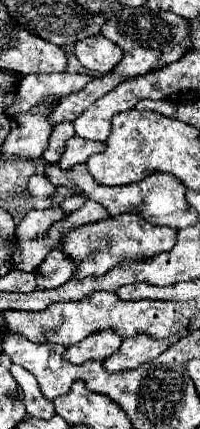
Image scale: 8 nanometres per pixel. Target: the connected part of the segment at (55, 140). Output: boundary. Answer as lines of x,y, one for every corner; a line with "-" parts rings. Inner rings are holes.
63,123
63,125
57,125
49,137
49,147
47,151
43,153
43,159
47,163
59,163
61,155
63,155
63,149
65,149
65,143
69,137
75,135
75,129
71,123

